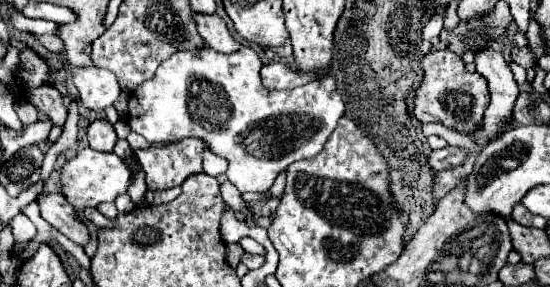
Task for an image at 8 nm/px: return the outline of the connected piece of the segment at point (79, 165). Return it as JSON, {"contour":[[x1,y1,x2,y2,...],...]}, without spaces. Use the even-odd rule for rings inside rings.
{"contour":[[85,148,79,150,77,156,67,160,61,168,61,192,65,200,73,204,77,210,83,210,87,206,97,208,103,202,113,202,117,194,127,192,129,182,131,182,131,170,115,152,105,154,105,152]]}

